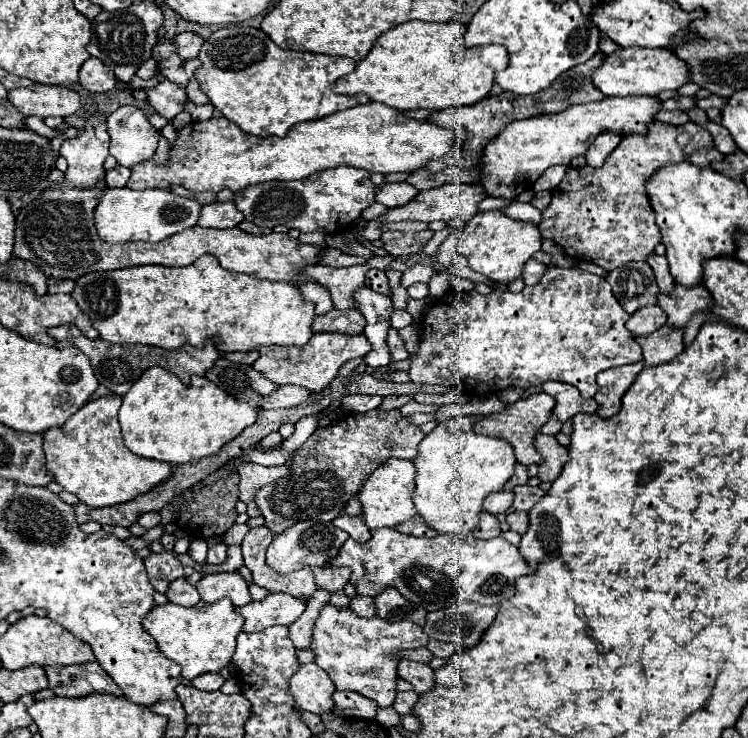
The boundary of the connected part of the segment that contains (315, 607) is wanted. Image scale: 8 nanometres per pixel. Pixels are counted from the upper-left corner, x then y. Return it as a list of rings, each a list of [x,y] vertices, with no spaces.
[[[316,590],[314,598],[306,602],[306,610],[302,614],[302,618],[298,618],[298,622],[294,622],[288,630],[290,630],[290,640],[294,642],[296,648],[310,648],[312,642],[312,628],[314,622],[320,614],[320,610],[330,602],[330,594],[326,594],[324,590]]]

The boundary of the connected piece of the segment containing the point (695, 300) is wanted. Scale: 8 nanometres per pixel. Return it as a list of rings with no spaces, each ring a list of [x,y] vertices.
[[[676,284],[674,292],[670,296],[660,294],[658,296],[658,304],[660,308],[668,314],[668,326],[684,330],[688,320],[692,318],[692,314],[696,312],[704,312],[708,318],[712,318],[712,306],[714,300],[710,296],[710,292],[706,290],[706,286],[698,286],[694,290],[686,290],[682,286]]]

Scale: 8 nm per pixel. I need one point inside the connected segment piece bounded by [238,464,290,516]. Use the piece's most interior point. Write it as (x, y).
(252, 476)

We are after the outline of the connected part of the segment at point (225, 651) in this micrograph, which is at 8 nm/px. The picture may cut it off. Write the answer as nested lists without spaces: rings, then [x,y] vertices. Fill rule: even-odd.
[[[222,598],[214,604],[200,600],[192,608],[184,608],[178,604],[156,606],[142,620],[144,630],[154,636],[162,656],[174,660],[182,668],[182,676],[188,680],[194,680],[196,676],[206,672],[220,672],[232,660],[236,636],[242,630],[242,624],[242,616],[236,614],[228,598]]]

